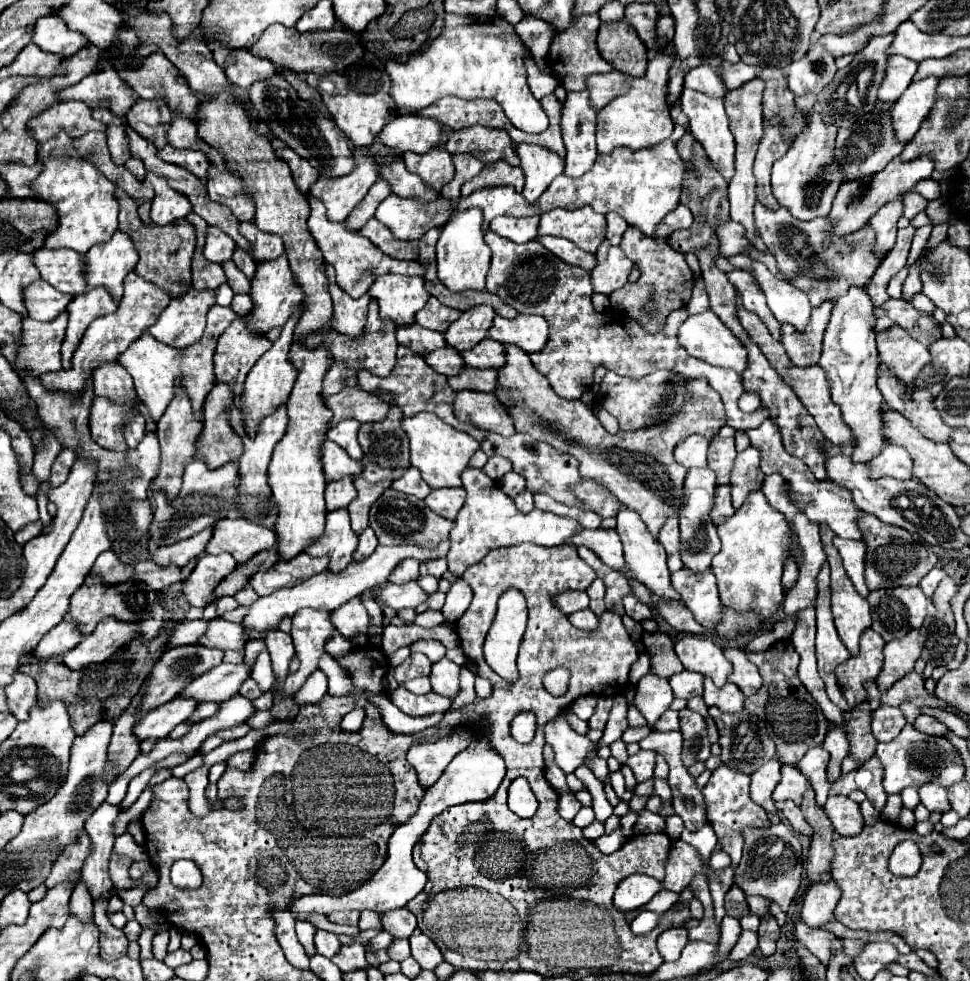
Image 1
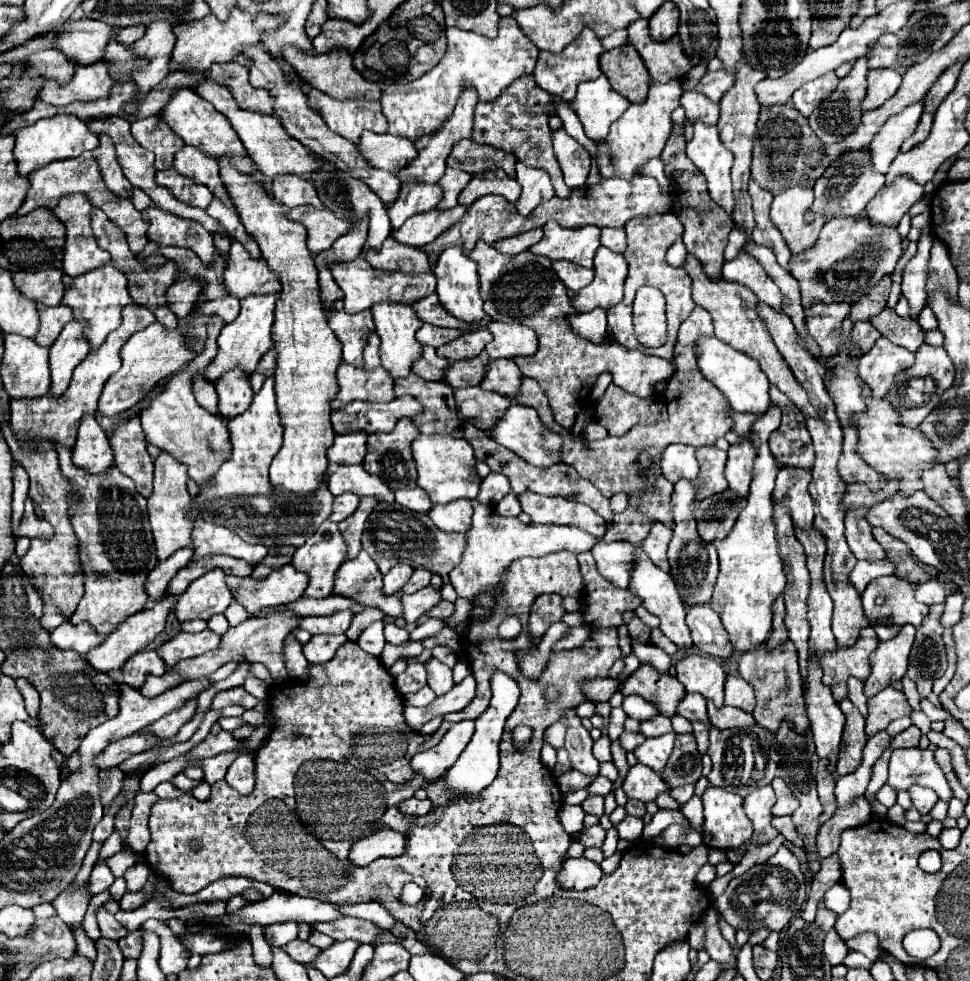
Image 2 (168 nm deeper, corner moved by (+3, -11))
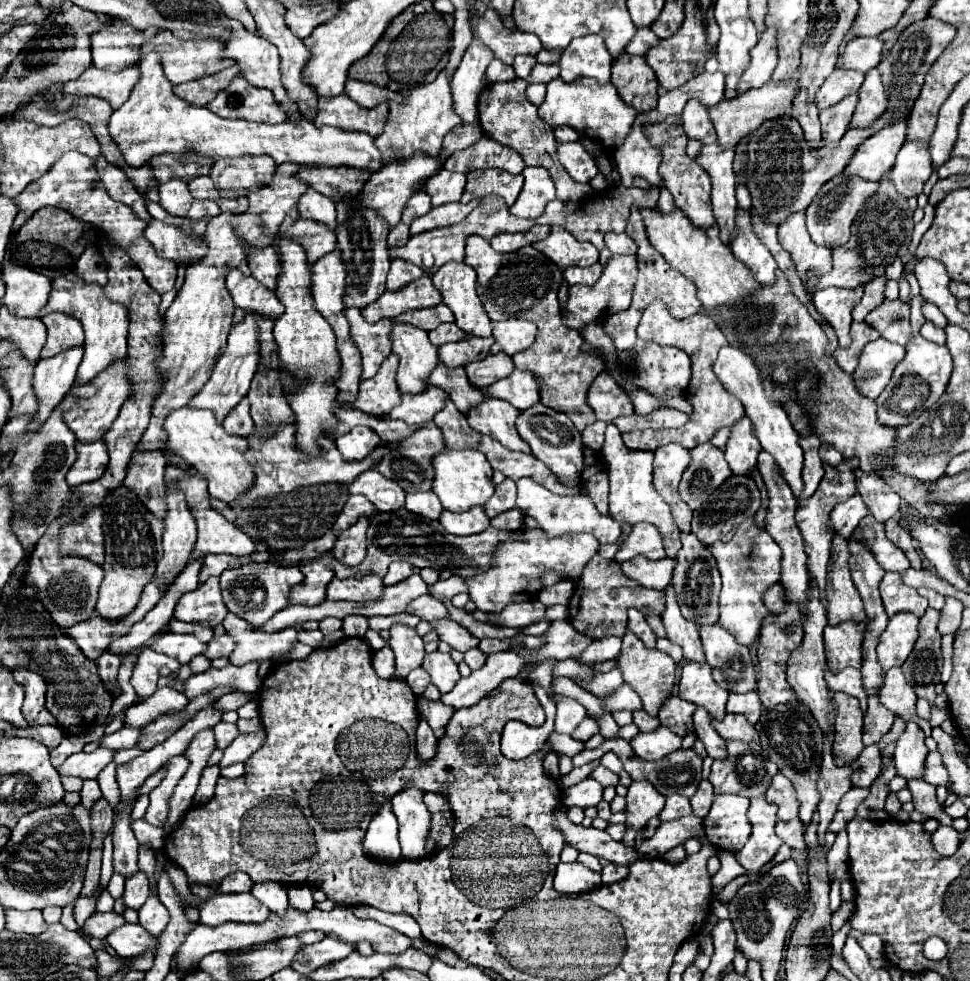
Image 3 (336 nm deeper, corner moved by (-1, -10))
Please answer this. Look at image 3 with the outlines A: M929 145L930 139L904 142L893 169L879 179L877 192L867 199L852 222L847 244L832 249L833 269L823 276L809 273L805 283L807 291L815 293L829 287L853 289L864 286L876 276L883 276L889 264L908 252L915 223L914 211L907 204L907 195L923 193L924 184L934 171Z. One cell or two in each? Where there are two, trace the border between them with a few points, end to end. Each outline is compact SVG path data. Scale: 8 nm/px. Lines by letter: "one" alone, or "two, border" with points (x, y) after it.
A: two, border (892, 170), (890, 178), (894, 188), (898, 192), (907, 194)

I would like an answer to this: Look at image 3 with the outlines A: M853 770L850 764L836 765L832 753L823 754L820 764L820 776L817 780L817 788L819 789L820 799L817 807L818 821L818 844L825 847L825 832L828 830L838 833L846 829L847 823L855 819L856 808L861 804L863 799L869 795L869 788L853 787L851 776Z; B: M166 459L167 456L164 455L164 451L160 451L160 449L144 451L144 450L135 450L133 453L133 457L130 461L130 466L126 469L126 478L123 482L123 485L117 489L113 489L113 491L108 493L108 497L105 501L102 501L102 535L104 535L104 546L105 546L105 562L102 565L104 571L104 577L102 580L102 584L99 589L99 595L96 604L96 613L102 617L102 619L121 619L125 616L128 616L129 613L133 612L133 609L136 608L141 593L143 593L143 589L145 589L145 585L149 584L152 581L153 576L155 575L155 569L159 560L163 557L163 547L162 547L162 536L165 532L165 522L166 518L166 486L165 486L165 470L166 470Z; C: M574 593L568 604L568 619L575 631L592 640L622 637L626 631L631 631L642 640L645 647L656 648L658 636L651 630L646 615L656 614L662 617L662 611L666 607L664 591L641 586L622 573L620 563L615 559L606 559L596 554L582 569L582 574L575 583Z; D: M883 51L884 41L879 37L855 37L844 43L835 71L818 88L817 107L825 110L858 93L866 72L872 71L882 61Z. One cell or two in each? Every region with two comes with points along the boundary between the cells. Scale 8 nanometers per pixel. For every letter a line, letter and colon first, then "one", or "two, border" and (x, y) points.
A: two, border (852, 787), (838, 801), (828, 829)
B: two, border (123, 485), (128, 487), (152, 513), (163, 519)
C: two, border (645, 615), (640, 610), (632, 607), (627, 612), (628, 630)
D: two, border (835, 69), (857, 69), (865, 73)

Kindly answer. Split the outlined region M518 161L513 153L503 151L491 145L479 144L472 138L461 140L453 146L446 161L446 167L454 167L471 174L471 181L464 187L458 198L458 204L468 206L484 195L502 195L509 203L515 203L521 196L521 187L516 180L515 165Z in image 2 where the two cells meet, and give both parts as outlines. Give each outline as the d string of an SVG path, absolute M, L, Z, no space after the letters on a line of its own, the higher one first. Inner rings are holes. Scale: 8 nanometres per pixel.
M472 138L461 140L453 146L446 167L461 169L475 176L487 170L502 169L507 176L516 178L515 165L518 161L513 153L491 145L479 144Z
M502 169L487 170L472 176L458 198L458 204L468 206L484 195L502 195L509 203L515 203L521 196L521 187L516 178L507 176Z

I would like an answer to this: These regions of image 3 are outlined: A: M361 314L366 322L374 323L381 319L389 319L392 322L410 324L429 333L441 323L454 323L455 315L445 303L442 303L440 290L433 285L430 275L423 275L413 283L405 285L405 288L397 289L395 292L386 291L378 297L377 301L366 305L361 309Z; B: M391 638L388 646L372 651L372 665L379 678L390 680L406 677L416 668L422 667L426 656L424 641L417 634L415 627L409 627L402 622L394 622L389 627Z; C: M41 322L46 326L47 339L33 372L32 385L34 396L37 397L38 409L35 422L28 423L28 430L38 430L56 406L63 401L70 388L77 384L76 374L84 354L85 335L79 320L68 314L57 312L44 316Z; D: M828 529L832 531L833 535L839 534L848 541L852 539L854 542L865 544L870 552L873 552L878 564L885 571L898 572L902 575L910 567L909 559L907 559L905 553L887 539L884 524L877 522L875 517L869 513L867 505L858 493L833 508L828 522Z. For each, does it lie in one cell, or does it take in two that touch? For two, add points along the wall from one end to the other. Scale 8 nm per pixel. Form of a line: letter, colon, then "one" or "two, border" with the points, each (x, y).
A: two, border (441, 303), (432, 307), (408, 309), (400, 313), (394, 319), (395, 321)
B: two, border (388, 645), (393, 652), (395, 677)
C: two, border (83, 347), (68, 347), (55, 355), (40, 359)
D: two, border (868, 512), (852, 531), (851, 538)

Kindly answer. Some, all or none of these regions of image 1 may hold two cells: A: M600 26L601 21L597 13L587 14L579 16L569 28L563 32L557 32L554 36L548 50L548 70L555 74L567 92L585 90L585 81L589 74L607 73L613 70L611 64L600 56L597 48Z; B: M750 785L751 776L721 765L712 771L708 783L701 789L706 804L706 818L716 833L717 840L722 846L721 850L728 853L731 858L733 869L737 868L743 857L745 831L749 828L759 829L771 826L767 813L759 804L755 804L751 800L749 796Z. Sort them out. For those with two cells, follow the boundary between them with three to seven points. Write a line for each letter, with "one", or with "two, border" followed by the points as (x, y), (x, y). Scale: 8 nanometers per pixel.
A: one
B: one

